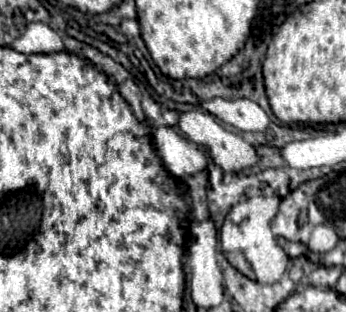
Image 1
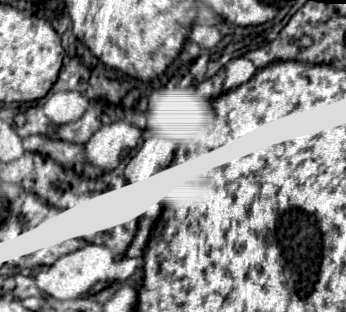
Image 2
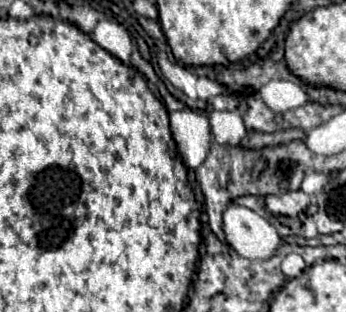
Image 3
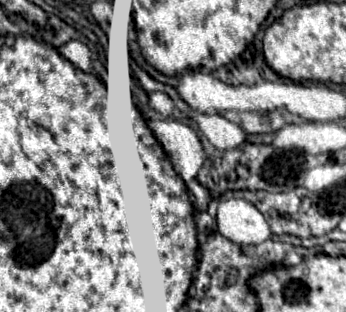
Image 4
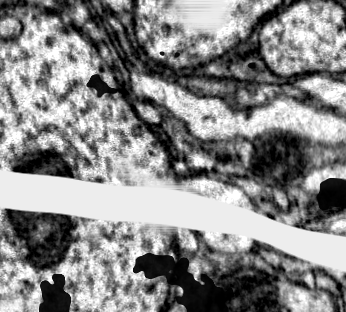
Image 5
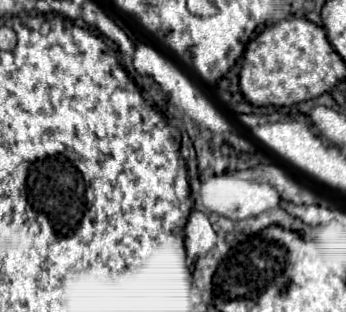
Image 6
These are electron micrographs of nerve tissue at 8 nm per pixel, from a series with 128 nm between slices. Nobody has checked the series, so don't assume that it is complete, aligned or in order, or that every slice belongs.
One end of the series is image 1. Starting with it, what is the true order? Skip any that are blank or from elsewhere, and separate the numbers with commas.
1, 2, 3, 4, 5, 6

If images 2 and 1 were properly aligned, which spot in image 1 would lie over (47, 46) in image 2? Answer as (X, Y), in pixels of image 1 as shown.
(280, 44)

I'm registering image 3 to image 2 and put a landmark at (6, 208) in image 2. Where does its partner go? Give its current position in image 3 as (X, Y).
(330, 201)

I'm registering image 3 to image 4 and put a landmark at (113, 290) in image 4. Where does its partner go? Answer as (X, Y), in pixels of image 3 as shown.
(133, 280)

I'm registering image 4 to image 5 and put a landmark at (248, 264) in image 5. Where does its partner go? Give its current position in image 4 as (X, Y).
(267, 242)

